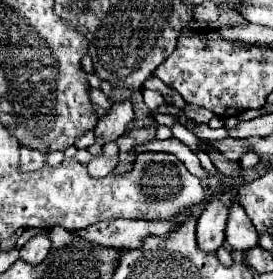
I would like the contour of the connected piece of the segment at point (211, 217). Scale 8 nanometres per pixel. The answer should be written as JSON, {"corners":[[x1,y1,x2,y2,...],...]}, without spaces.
{"corners":[[229,187,205,203,205,209,197,221,197,245,203,251,213,253,225,243,225,225,231,203,237,203,237,195]]}

